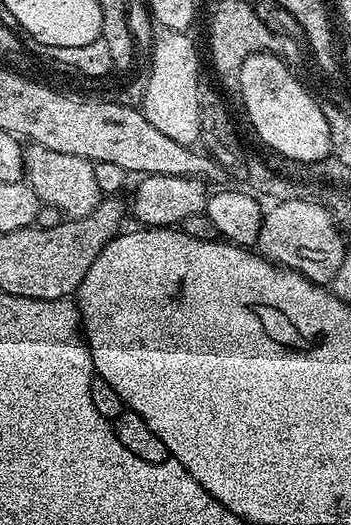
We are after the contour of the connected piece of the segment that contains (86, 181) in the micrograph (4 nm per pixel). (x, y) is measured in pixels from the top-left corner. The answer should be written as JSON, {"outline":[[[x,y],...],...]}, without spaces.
{"outline":[[[31,144],[24,153],[24,180],[36,191],[39,202],[59,209],[67,218],[86,217],[104,198],[96,183],[94,162],[64,155],[60,151],[45,149],[42,145]]]}

